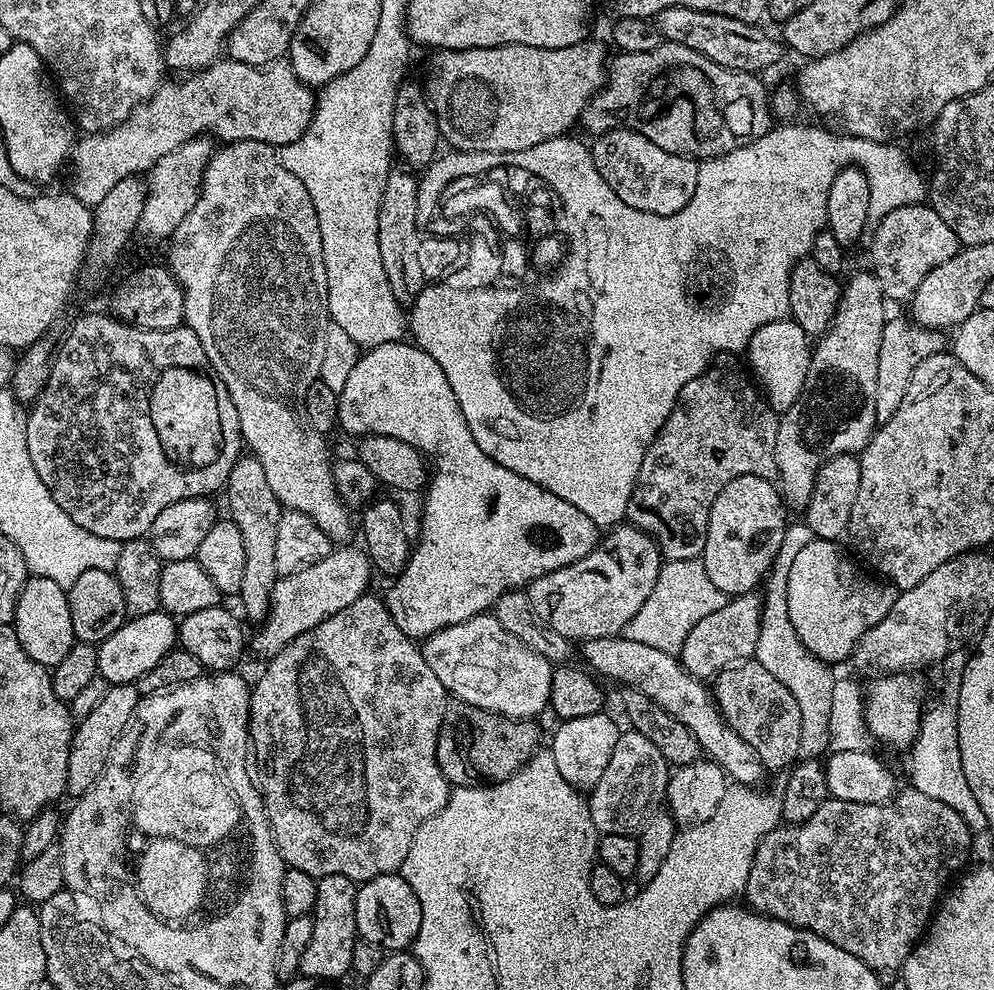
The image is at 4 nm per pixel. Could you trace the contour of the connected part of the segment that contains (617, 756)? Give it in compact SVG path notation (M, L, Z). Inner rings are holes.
M631 730L621 731L614 754L610 754L606 770L602 770L602 778L598 778L587 797L590 818L597 833L636 836L653 812L661 807L668 790L669 775L668 759L650 738L642 738L642 734Z

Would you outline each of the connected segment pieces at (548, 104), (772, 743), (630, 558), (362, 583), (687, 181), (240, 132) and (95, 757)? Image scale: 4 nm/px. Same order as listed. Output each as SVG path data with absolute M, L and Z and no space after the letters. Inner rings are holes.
M589 38L574 46L562 46L561 48L539 48L538 46L522 46L521 44L503 44L497 48L461 48L459 50L444 50L439 53L436 60L436 69L432 72L432 81L426 84L428 103L431 104L441 141L448 144L449 149L456 152L517 152L518 150L530 150L530 146L538 146L538 142L546 142L555 136L563 136L571 133L572 127L577 127L580 115L584 113L585 106L590 103L593 96L604 87L604 81L608 74L610 63L609 53L604 53L604 48L595 38Z
M741 662L725 668L714 677L714 695L725 724L736 731L742 742L754 749L765 769L787 769L797 763L802 729L801 711L790 690L765 667L755 662Z
M627 522L613 528L616 529L605 540L603 537L586 558L539 576L527 585L533 614L565 641L621 635L654 588L662 563L659 546Z
M348 546L333 547L332 553L313 564L306 564L294 574L282 576L272 587L272 604L268 608L268 619L263 625L260 636L251 637L250 648L263 658L271 658L280 653L298 634L314 630L318 622L326 622L338 610L346 610L350 602L358 602L360 596L369 591L368 579L374 576L372 563L367 552Z
M611 128L593 140L596 141L591 141L590 147L594 166L598 166L598 174L606 178L606 186L610 186L626 206L646 210L646 214L669 216L682 210L682 206L694 198L700 166L693 157L670 154L670 150L654 146L650 138L632 128Z
M221 58L208 68L203 68L201 72L191 73L177 80L180 80L177 84L161 83L146 103L137 106L127 120L117 124L115 128L110 128L107 132L84 134L77 139L70 153L70 191L73 196L77 196L83 204L95 206L102 202L102 198L106 198L107 192L113 186L122 182L122 178L147 173L156 165L158 158L166 158L166 154L178 150L178 146L182 146L187 140L194 140L197 136L205 134L211 134L217 141L220 139L220 142L253 140L273 146L289 144L302 138L316 110L313 89L301 82L291 63L284 58L259 66L243 64L231 58Z
M113 684L106 690L102 702L90 710L90 714L79 717L70 742L70 758L66 766L67 795L72 798L85 796L96 784L96 779L104 772L116 739L124 732L128 719L140 701L140 692L135 684Z

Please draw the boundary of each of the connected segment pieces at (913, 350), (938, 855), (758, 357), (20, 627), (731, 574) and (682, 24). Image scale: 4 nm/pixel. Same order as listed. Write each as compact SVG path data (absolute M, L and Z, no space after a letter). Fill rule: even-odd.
M911 319L892 320L885 323L882 330L882 346L878 346L878 391L874 398L874 414L877 425L890 422L894 418L894 410L902 402L902 394L906 394L906 386L918 370L918 366L926 358L945 351L945 333L934 328L923 328Z
M915 790L907 791L901 791L887 804L863 804L829 798L822 802L822 806L818 806L818 810L814 810L811 818L806 818L806 822L784 824L770 834L766 834L756 848L748 881L742 893L743 899L748 899L747 907L762 916L772 916L776 920L793 924L795 928L808 928L814 934L834 942L834 946L846 950L846 954L854 954L854 958L858 958L866 967L877 973L885 974L884 972L892 972L895 968L896 971L903 969L906 958L925 935L938 907L938 901L945 891L944 883L948 879L951 881L965 867L963 864L967 862L968 855L972 852L972 839L974 839L972 829L966 826L966 822L962 822L962 814L958 814L958 810L950 810L950 806L946 806L946 802L938 802L938 798L930 798L927 794Z
M791 318L770 322L759 328L754 338L750 338L746 349L746 364L761 393L773 408L788 408L796 401L798 394L802 394L806 374L810 370L812 350L810 337L804 333L802 326L798 326Z
M29 575L24 581L20 597L16 600L16 619L14 627L22 650L34 658L34 662L51 670L62 658L66 658L72 644L77 643L74 626L70 622L70 606L67 591L49 578Z
M739 476L726 486L722 486L722 494L718 494L718 498L714 498L714 506L710 510L706 546L702 557L702 563L706 575L710 577L710 582L714 582L714 586L718 586L718 590L722 590L722 594L726 598L755 593L756 587L759 584L761 587L762 581L772 570L772 564L779 554L783 534L789 523L789 509L785 508L779 487L773 481L763 480L757 476Z
M670 6L655 16L656 25L661 37L667 43L678 46L690 46L690 50L698 50L710 62L718 62L718 66L732 68L735 72L763 73L763 68L772 68L783 58L786 48L779 39L768 36L768 32L756 22L730 18L726 14L714 14L694 10L690 6Z

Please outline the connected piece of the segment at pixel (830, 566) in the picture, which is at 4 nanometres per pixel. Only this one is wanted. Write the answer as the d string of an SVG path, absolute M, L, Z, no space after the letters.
M812 539L795 555L786 586L788 616L802 646L829 666L855 653L862 637L886 618L898 595L895 584L881 582L871 575L863 576L840 553L840 546L830 540Z

